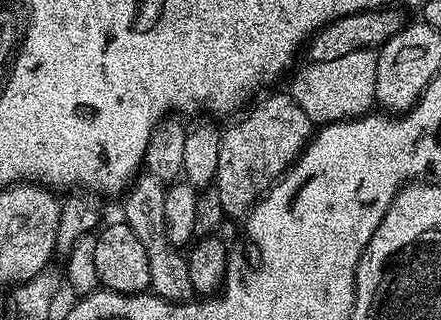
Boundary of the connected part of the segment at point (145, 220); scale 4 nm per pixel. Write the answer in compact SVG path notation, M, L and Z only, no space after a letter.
M147 173L139 174L137 178L135 178L133 182L131 182L128 190L125 192L124 195L124 200L126 199L126 204L124 204L122 207L123 213L126 214L123 215L124 222L126 222L128 226L130 226L130 228L132 229L132 233L136 233L136 237L140 237L140 241L144 241L144 253L148 253L148 273L150 274L149 290L153 292L153 294L160 296L162 299L186 301L191 298L190 290L193 289L195 280L188 273L188 265L186 264L186 255L183 254L183 252L179 250L179 248L175 247L174 244L170 243L168 241L168 237L166 236L165 233L166 226L164 225L164 197L165 196L166 196L166 187L164 186L164 183L162 181L158 180L157 177L155 177L154 175L150 175Z

